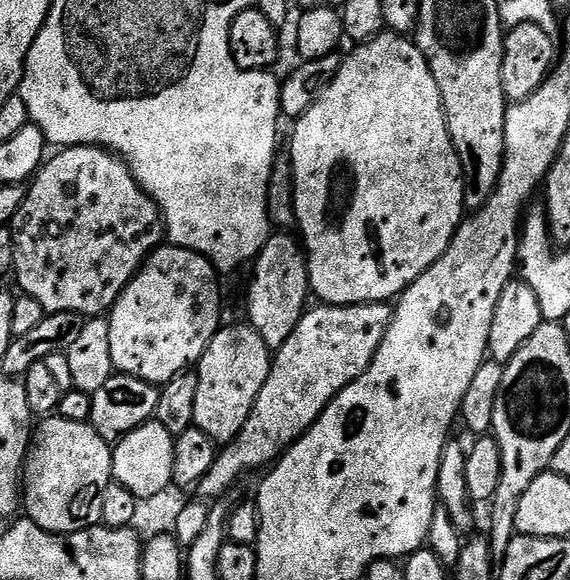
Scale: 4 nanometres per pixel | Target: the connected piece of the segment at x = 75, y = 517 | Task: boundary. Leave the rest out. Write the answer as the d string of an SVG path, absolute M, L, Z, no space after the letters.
M56 422L36 432L29 444L23 468L23 511L43 530L66 536L101 523L103 489L113 479L113 447L89 423Z

